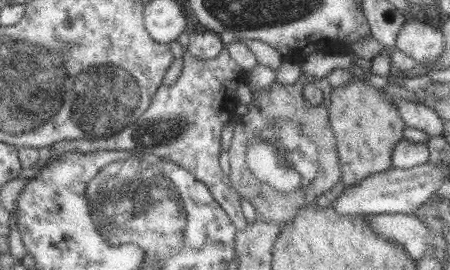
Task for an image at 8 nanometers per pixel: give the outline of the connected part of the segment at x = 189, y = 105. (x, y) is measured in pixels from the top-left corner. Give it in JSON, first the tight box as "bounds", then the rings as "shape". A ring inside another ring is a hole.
{"bounds":[46,49,247,232],"shape":[[[225,49],[212,59],[198,59],[189,53],[181,58],[182,69],[171,86],[159,85],[143,116],[121,130],[119,134],[101,140],[63,140],[49,148],[46,164],[53,163],[63,154],[89,154],[93,150],[141,150],[177,164],[199,182],[203,182],[215,203],[225,212],[237,232],[247,229],[239,203],[239,195],[231,186],[228,176],[219,167],[219,133],[226,115],[231,116],[237,104],[236,88],[246,82],[246,71],[231,60]],[[151,132],[151,134],[145,134]]]}

